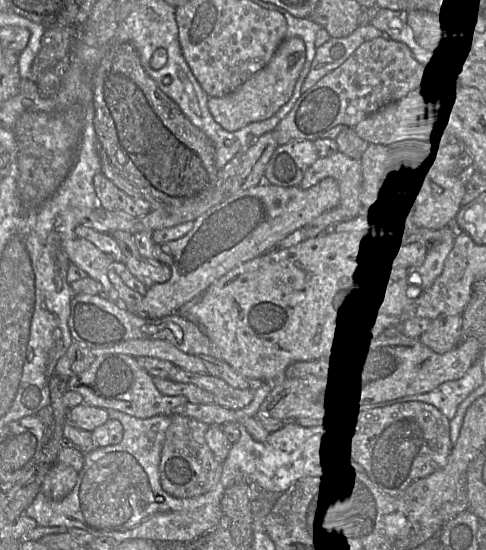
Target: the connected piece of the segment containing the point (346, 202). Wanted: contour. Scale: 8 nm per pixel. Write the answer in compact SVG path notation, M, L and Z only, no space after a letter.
M339 150L327 157L319 157L306 171L299 187L308 189L322 179L331 177L336 180L340 191L337 207L356 215L363 206L363 175L359 160L341 153Z

